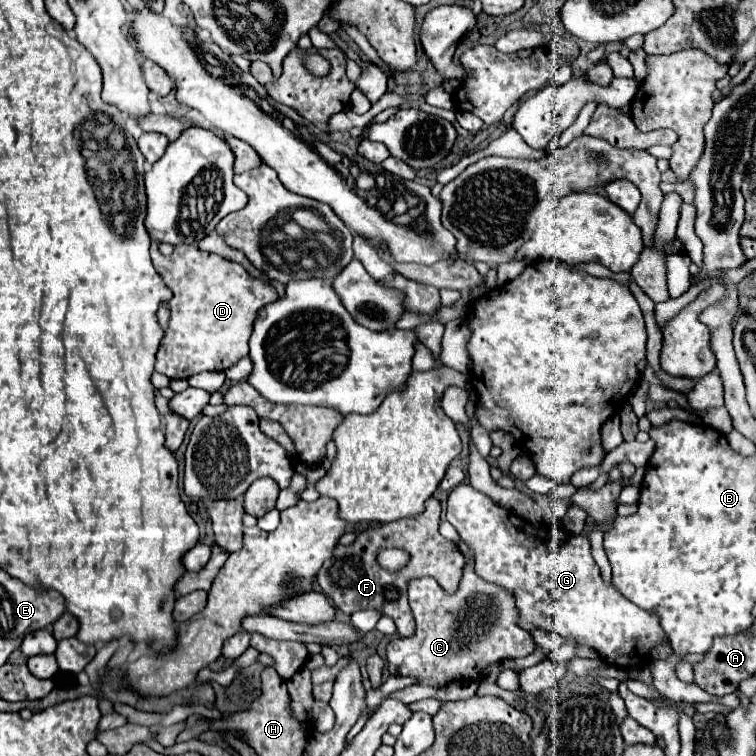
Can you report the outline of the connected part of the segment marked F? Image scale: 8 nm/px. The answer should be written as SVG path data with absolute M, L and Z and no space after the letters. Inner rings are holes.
M429 499L425 501L425 513L419 517L361 531L351 545L337 545L317 575L317 583L323 595L327 595L333 605L347 615L359 609L379 609L395 621L397 633L401 637L411 637L415 633L415 619L407 603L407 581L429 575L435 577L441 587L445 587L445 593L455 593L463 573L463 557L457 551L457 545L439 533L439 523L441 503L439 499ZM381 549L403 549L411 555L411 563L399 571L387 571L377 563L377 553Z

